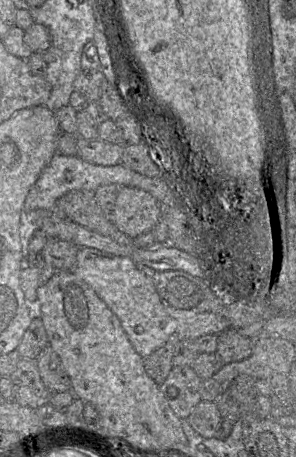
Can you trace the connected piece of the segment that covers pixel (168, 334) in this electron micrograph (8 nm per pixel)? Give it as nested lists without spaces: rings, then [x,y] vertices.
[[[90,247],[79,248],[74,273],[86,282],[118,317],[135,351],[147,357],[174,340],[177,323],[165,311],[154,283],[129,257],[122,257]]]

